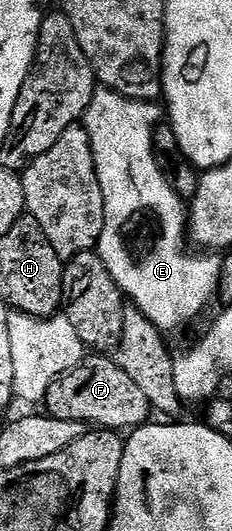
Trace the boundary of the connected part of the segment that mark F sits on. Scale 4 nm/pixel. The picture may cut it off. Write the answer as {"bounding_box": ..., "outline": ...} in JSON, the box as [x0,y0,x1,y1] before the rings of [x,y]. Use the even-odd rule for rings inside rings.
{"bounding_box":[42,352,153,432],"outline":[[[100,352],[85,356],[77,366],[67,370],[61,378],[56,378],[42,399],[42,406],[49,418],[85,422],[89,428],[115,430],[117,432],[128,432],[133,428],[145,425],[149,421],[148,414],[153,413],[153,408],[147,402],[141,389],[130,380],[129,376],[122,372],[122,368],[113,362],[111,357]]]}

